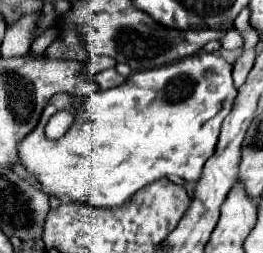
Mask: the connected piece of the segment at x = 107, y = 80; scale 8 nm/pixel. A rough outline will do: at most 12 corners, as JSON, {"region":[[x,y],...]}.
{"region":[[115,68],[103,70],[93,76],[93,82],[101,88],[115,88],[127,80],[117,74]]}

